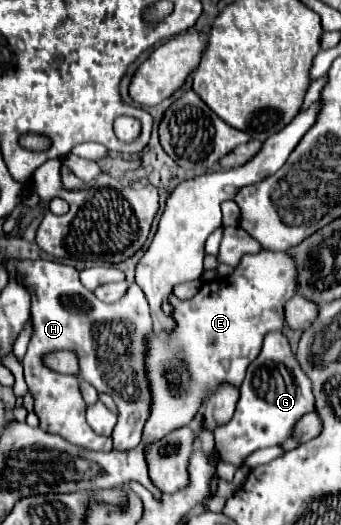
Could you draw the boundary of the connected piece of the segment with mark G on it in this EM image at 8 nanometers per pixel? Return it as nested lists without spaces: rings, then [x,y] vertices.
[[[270,332],[264,338],[264,346],[258,358],[248,366],[246,378],[240,388],[240,400],[230,422],[214,428],[218,460],[234,466],[242,466],[244,460],[266,446],[284,444],[296,426],[296,422],[314,410],[312,382],[300,368],[296,354],[290,350],[288,338],[282,332]]]

